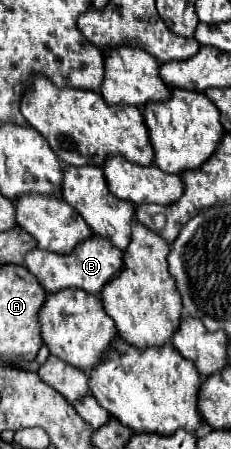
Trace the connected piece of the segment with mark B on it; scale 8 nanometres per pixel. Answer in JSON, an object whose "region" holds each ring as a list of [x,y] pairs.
{"region":[[[89,236],[81,244],[73,248],[69,254],[57,254],[47,250],[31,250],[25,256],[27,270],[39,280],[39,284],[45,288],[45,292],[59,292],[63,288],[83,288],[87,292],[99,294],[103,286],[115,276],[115,272],[123,266],[123,252],[111,244],[111,240],[103,240],[101,236]]]}

